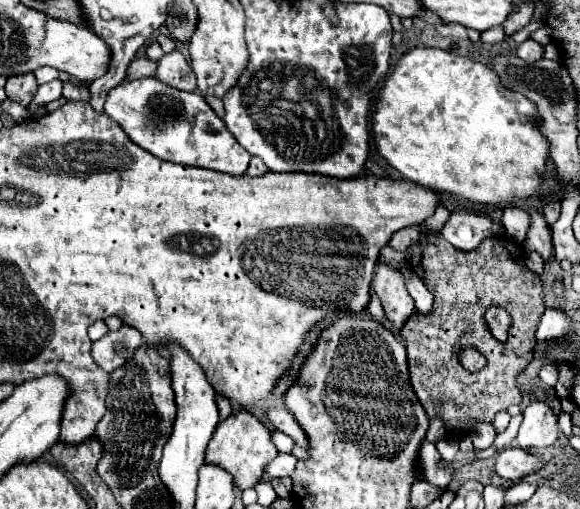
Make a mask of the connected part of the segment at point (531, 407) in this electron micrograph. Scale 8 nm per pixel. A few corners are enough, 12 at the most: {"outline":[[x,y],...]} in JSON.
{"outline":[[548,402],[522,412],[518,446],[540,450],[558,440],[558,422]]}

